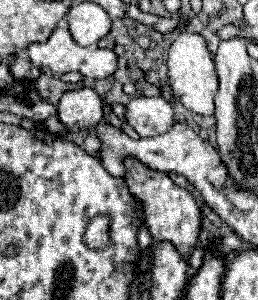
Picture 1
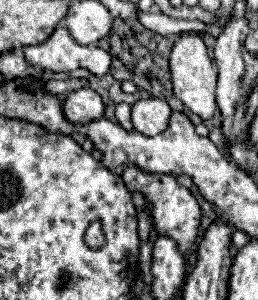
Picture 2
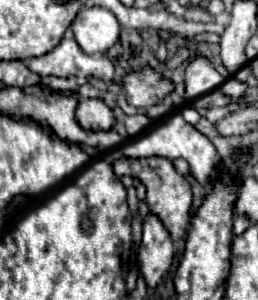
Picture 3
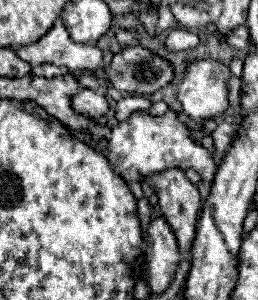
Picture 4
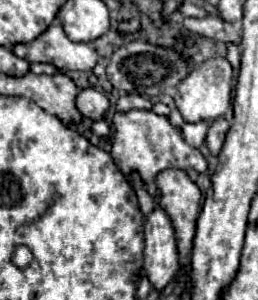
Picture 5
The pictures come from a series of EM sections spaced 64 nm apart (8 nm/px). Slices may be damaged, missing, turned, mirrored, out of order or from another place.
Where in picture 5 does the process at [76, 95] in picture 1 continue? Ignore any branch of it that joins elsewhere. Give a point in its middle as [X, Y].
[92, 103]

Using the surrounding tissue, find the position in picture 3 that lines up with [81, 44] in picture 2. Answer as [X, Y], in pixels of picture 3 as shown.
[88, 54]

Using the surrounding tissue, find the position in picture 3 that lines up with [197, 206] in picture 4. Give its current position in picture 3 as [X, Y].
[189, 195]

